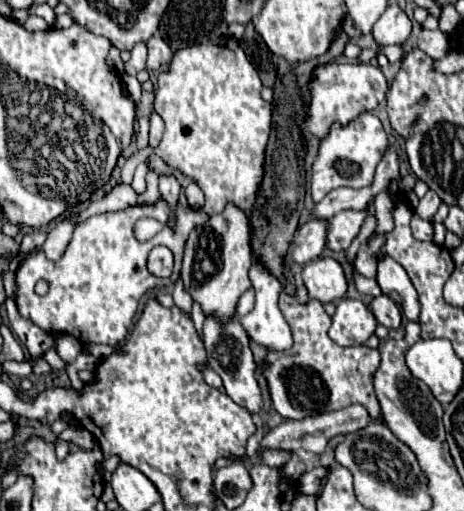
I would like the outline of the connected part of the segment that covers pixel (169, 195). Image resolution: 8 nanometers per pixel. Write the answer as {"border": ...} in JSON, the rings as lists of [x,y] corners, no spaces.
{"border":[[[160,176],[160,194],[162,194],[162,200],[166,200],[174,212],[180,196],[178,180],[174,176]]]}

